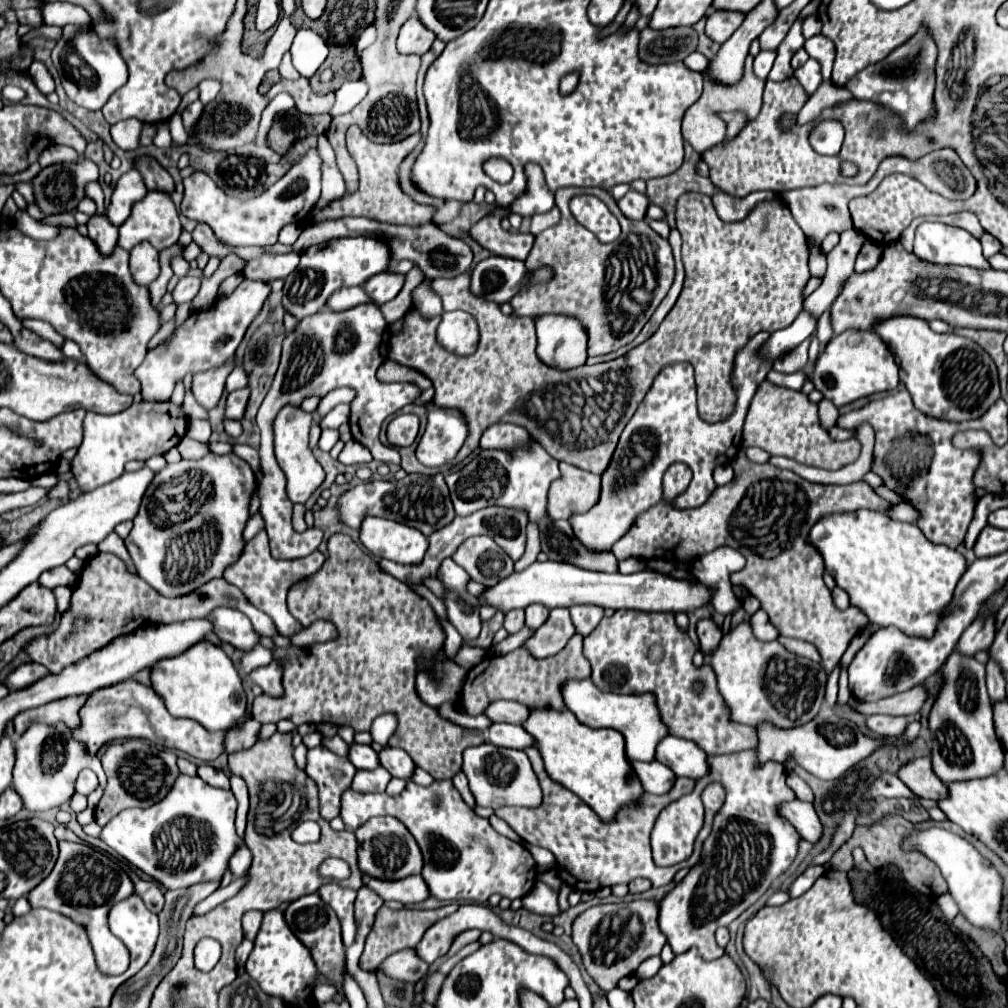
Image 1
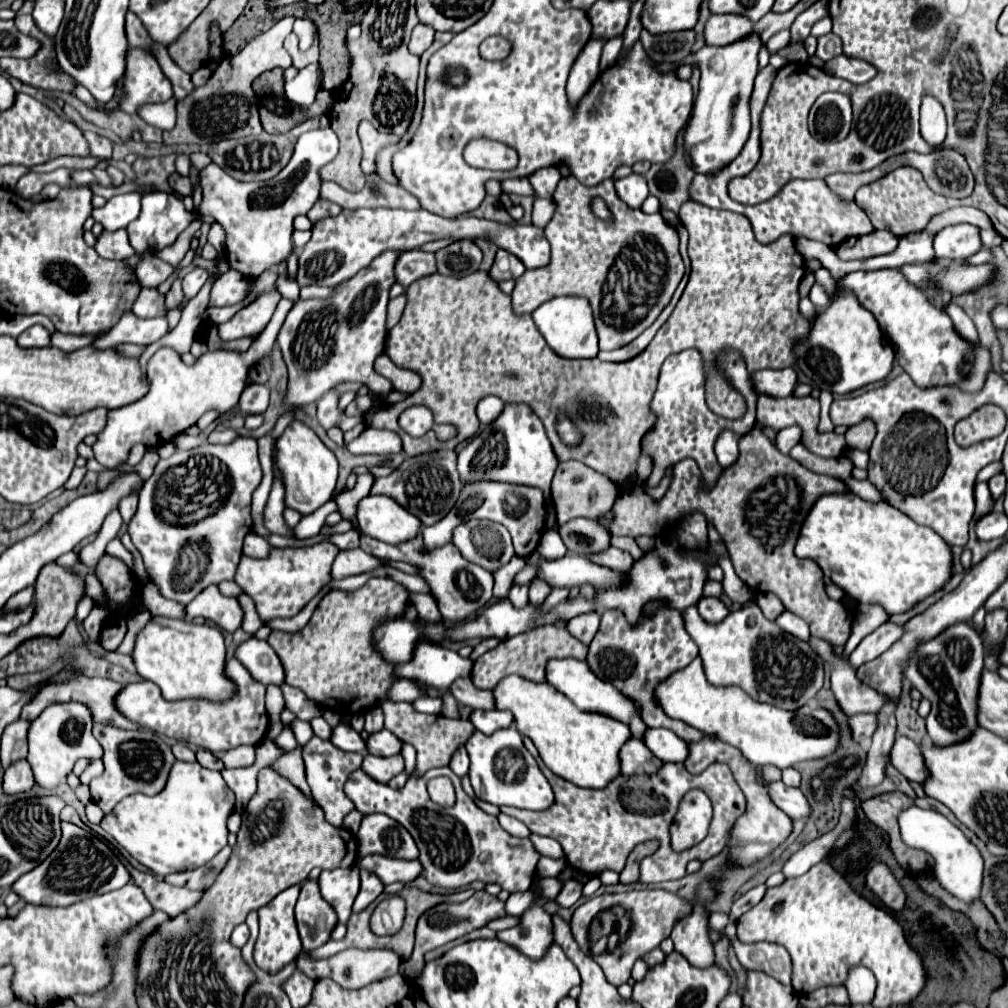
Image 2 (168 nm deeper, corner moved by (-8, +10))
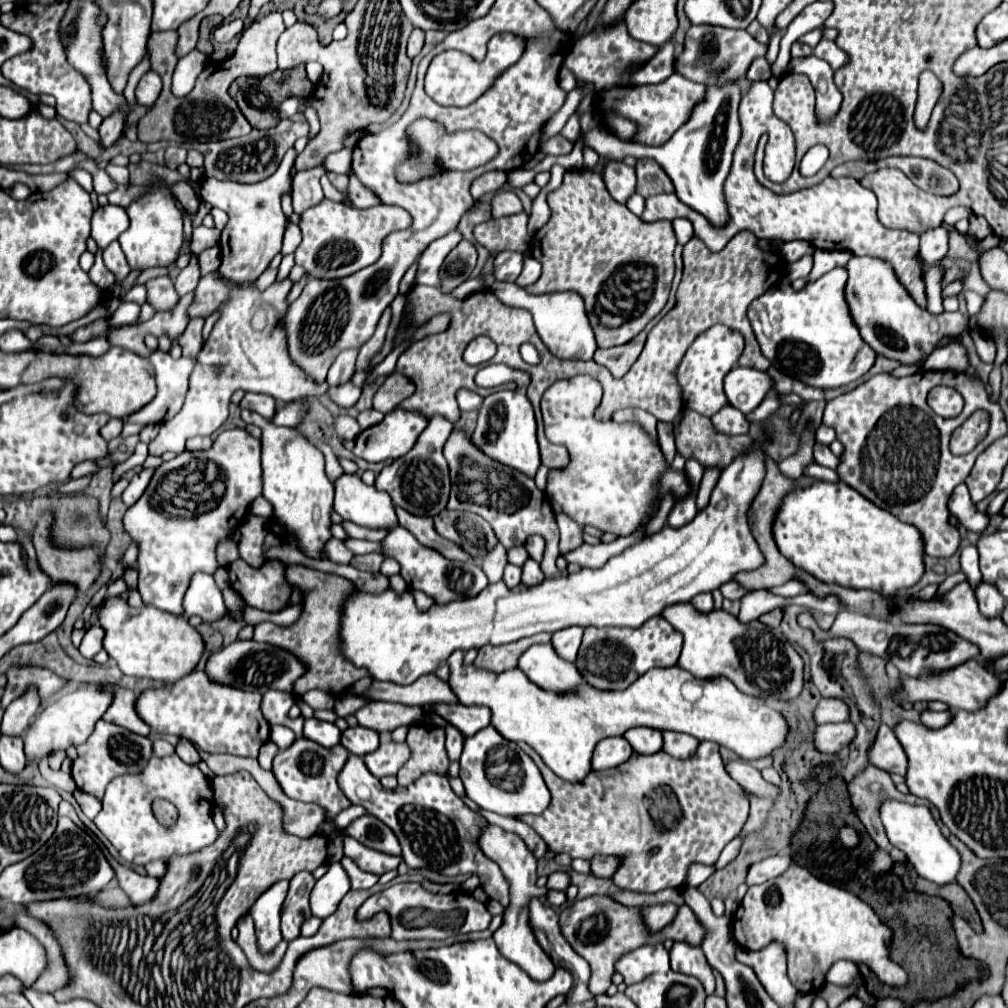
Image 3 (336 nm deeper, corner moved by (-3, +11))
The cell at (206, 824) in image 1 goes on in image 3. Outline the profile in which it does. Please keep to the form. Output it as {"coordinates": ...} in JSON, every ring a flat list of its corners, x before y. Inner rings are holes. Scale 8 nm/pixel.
{"coordinates":[[153,755,139,775,119,775,109,783,103,797,103,809,93,821,127,863,145,865,153,859,167,861,171,855,187,855,211,845,219,835,211,819,211,809,211,783,197,765,187,765,177,755],[157,797,171,801,179,809,175,827,165,829,153,817,151,803]]}

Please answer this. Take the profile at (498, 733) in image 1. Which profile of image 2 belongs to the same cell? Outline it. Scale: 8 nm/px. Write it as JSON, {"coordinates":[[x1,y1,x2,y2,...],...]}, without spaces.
{"coordinates":[[474,710,470,720,476,726,476,730,484,734,492,734,500,728,514,726,512,712,504,712,504,710]]}

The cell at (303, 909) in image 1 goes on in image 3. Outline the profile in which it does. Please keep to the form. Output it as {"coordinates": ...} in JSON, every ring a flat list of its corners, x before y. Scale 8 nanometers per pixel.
{"coordinates":[[301,871,289,881,287,899,281,911,281,935,285,941,297,939,301,923,311,917,309,893,313,885,315,885,315,877,309,871]]}

